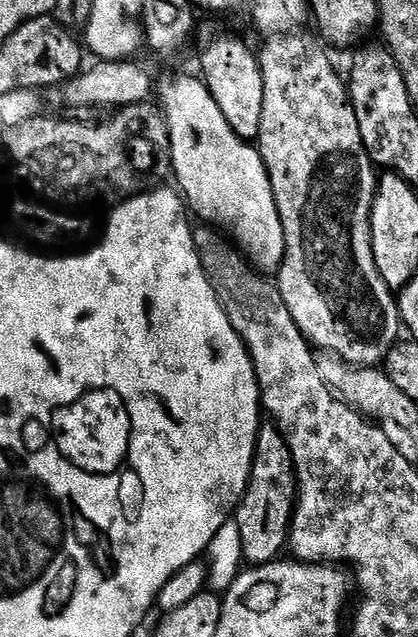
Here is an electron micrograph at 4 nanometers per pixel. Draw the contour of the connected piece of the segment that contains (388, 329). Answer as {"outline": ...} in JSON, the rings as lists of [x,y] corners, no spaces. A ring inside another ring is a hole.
{"outline":[[[281,32],[269,37],[265,41],[268,43],[261,50],[258,50],[262,80],[264,81],[262,128],[258,139],[258,149],[262,160],[266,164],[266,172],[270,176],[270,184],[274,192],[274,204],[278,204],[278,216],[282,220],[282,232],[286,240],[286,252],[278,271],[280,295],[282,300],[286,300],[286,308],[290,308],[290,316],[294,316],[294,324],[298,324],[298,328],[304,333],[304,337],[308,339],[313,347],[330,354],[336,354],[342,360],[346,360],[355,366],[379,367],[384,359],[388,357],[388,351],[396,345],[401,337],[402,323],[400,321],[400,307],[397,295],[388,287],[386,280],[382,280],[382,276],[378,272],[378,264],[374,264],[372,205],[376,199],[378,170],[370,155],[364,151],[362,132],[358,132],[358,116],[352,107],[351,98],[348,97],[348,87],[341,71],[339,74],[332,67],[331,60],[324,55],[325,47],[315,37],[312,39],[310,35],[304,33]]]}

